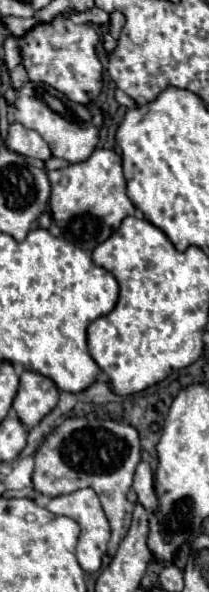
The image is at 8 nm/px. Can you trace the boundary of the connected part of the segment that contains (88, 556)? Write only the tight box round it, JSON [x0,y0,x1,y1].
[47,488,109,572]

